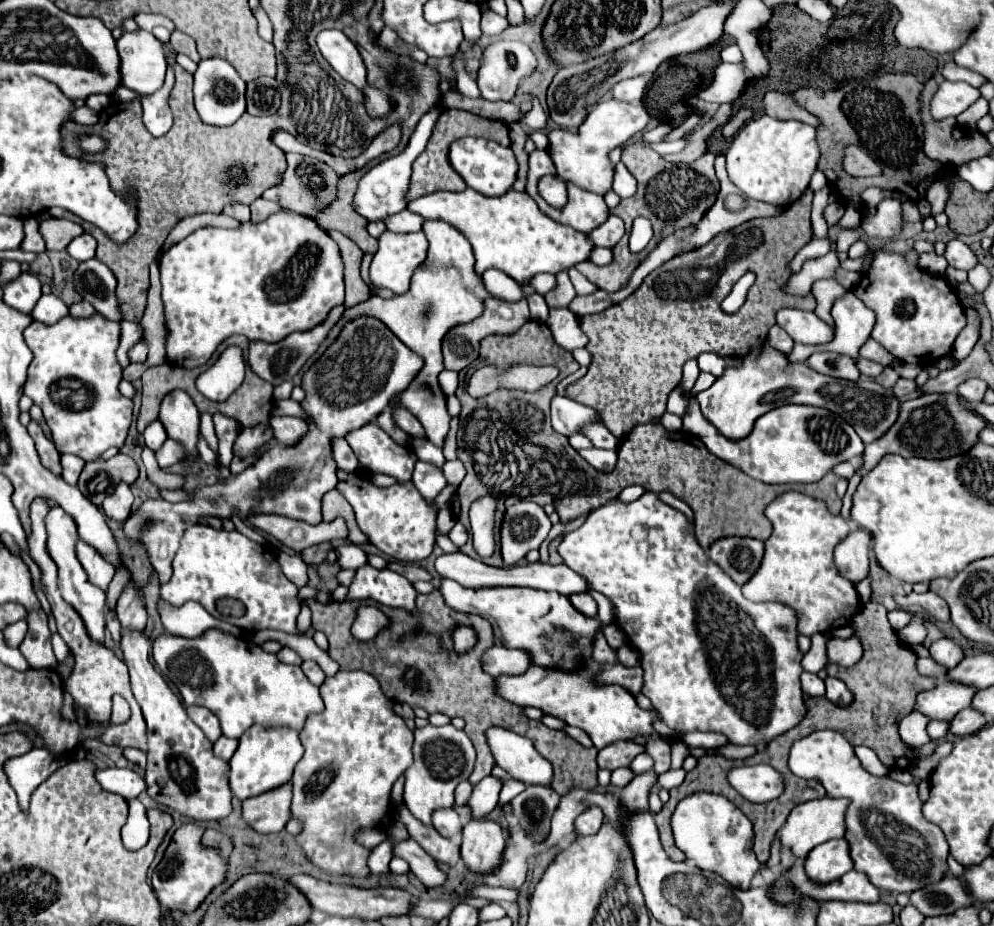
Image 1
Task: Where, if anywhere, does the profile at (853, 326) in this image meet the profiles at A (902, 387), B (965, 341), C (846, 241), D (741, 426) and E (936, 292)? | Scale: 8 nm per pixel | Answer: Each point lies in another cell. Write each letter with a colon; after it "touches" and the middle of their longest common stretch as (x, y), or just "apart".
A: apart
B: apart
C: apart
D: touches (793, 361)
E: touches (868, 308)

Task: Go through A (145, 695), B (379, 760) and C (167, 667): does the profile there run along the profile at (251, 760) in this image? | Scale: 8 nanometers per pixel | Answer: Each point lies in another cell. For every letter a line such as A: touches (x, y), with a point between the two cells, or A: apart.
A: touches (227, 779)
B: touches (300, 757)
C: touches (269, 726)

